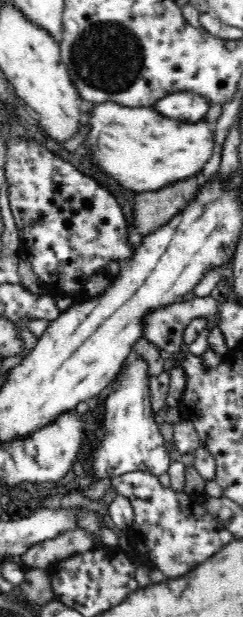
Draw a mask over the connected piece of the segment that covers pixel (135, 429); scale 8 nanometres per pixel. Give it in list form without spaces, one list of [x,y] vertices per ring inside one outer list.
[[[137,355],[133,361],[122,364],[120,371],[109,384],[108,397],[104,402],[103,436],[95,449],[87,471],[93,479],[125,476],[133,471],[159,477],[167,473],[170,456],[164,448],[164,437],[154,420],[149,392],[148,364]]]

